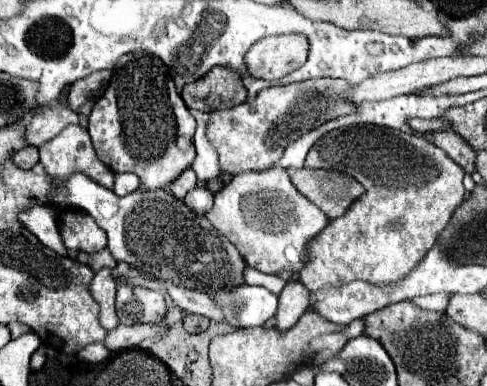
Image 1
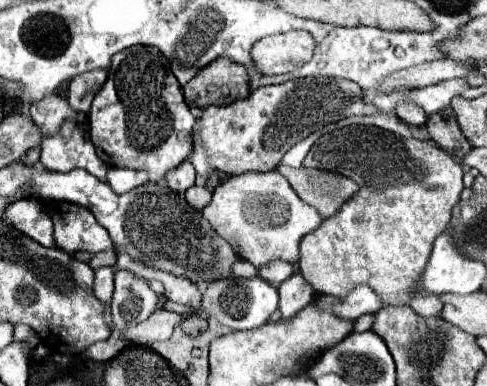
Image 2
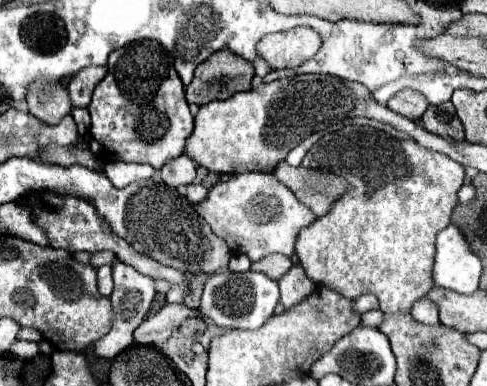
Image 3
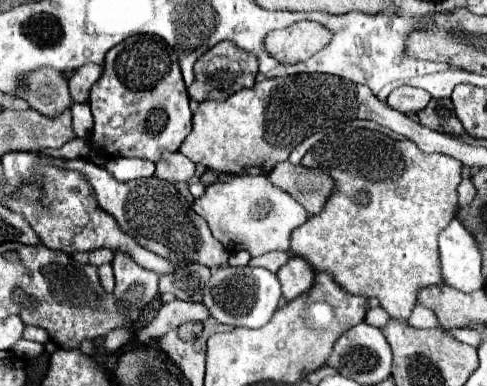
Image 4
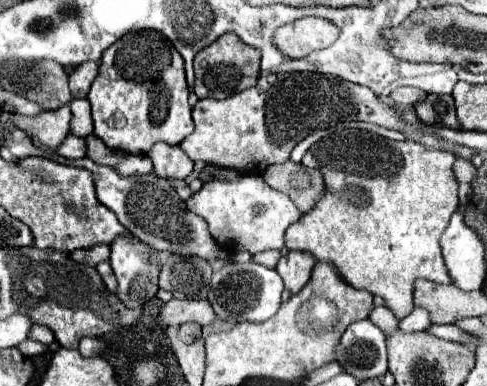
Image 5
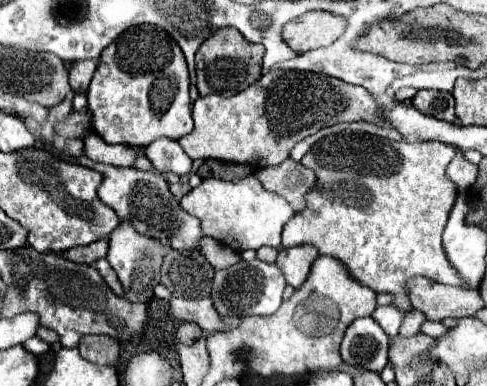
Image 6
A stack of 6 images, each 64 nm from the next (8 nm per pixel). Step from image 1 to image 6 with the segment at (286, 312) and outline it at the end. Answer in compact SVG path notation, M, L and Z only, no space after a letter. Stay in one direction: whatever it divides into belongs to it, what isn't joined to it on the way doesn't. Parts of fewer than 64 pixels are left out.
M302 244L292 248L282 248L276 264L284 270L286 282L292 284L294 288L300 288L316 258L318 258L318 250L310 244Z

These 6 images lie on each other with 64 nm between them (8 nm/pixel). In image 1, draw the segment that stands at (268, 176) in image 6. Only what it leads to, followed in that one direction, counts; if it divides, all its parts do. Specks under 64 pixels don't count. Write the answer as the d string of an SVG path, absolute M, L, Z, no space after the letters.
M286 170L292 184L306 196L312 204L324 210L326 216L338 218L342 216L354 200L364 194L362 184L358 184L352 176L336 170Z

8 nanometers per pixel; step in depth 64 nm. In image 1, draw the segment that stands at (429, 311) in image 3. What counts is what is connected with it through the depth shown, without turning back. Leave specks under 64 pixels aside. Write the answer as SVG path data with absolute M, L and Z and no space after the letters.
M440 292L440 294L430 294L430 296L418 296L416 300L412 300L418 308L424 310L432 310L432 312L444 312L448 306L448 298L450 294Z

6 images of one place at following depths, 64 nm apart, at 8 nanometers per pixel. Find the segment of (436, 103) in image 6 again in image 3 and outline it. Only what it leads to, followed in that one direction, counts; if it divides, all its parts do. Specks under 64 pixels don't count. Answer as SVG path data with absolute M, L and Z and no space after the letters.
M444 102L438 106L428 106L428 110L424 112L424 116L420 118L422 126L442 138L448 140L464 140L464 128L460 118L454 112L452 102Z

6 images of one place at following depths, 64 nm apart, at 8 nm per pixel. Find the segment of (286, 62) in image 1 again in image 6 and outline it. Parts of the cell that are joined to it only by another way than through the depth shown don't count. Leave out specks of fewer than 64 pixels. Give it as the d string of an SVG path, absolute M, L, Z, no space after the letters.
M312 10L288 22L282 30L282 36L294 52L302 54L302 52L330 46L332 42L336 42L344 34L346 24L348 22L344 16Z

